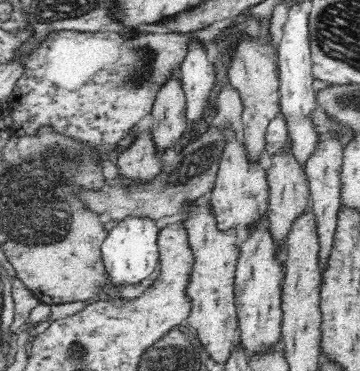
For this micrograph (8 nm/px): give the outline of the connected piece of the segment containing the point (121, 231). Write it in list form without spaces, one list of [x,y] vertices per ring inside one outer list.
[[[125,218],[108,232],[100,248],[104,270],[107,271],[107,277],[111,279],[111,285],[115,289],[127,285],[139,285],[159,267],[157,245],[159,228],[155,224],[156,222],[147,219]]]

